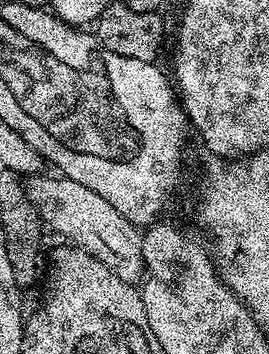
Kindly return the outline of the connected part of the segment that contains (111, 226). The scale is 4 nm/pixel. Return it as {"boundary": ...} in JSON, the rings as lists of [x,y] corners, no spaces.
{"boundary":[[[32,174],[24,180],[24,189],[34,206],[38,210],[41,221],[49,229],[52,228],[60,236],[65,236],[69,245],[88,252],[102,266],[114,270],[118,278],[127,284],[136,284],[144,274],[144,259],[142,258],[143,231],[134,222],[130,222],[102,194],[94,194],[82,182],[74,182],[66,175],[44,176]]]}

